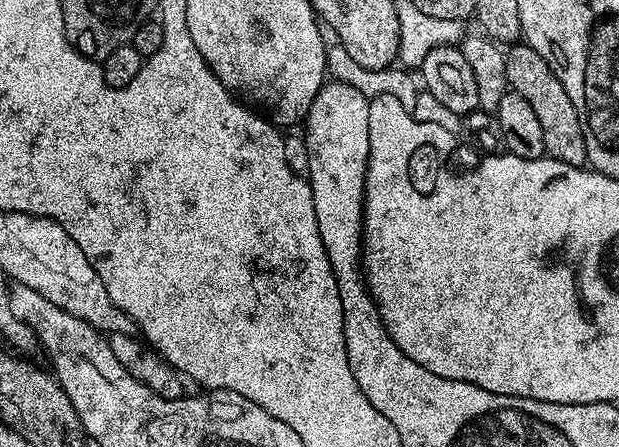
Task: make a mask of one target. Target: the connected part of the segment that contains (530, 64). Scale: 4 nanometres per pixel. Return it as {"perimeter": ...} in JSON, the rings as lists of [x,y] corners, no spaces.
{"perimeter":[[[517,41],[507,48],[505,63],[509,88],[526,97],[538,116],[545,156],[571,167],[584,167],[588,163],[588,154],[586,137],[582,137],[582,121],[578,121],[578,109],[574,109],[570,93],[566,93],[566,88],[562,86],[562,81],[558,81],[554,69],[550,69],[546,57],[542,57],[542,53],[538,53],[538,49],[534,49],[529,43]]]}

